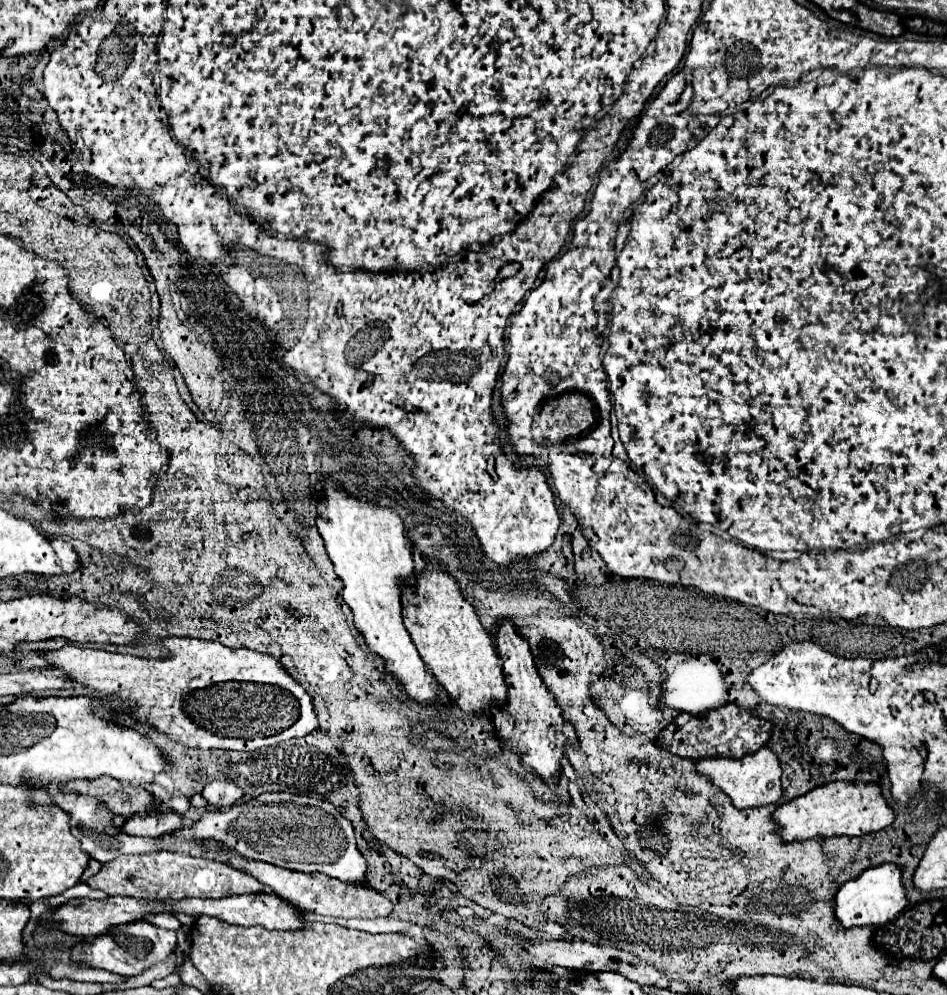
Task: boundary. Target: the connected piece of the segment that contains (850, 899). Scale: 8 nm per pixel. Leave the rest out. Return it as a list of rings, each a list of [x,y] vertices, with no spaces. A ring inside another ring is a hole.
[[[888,863],[866,869],[858,879],[852,879],[838,889],[834,903],[836,903],[834,915],[846,929],[864,927],[864,925],[878,927],[878,925],[890,923],[908,905],[908,899],[904,895],[904,887],[902,887],[902,879],[900,879],[900,869],[896,865],[888,865]]]

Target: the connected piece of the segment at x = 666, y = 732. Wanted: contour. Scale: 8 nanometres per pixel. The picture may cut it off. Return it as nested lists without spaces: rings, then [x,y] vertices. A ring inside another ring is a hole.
[[[724,705],[708,713],[708,717],[698,717],[698,719],[688,717],[688,713],[680,713],[678,717],[674,717],[674,721],[668,727],[660,731],[660,737],[656,737],[656,745],[672,755],[680,755],[690,761],[706,759],[706,757],[738,759],[748,753],[756,753],[762,745],[766,745],[766,741],[770,739],[770,731],[772,731],[770,721],[754,717],[738,705]]]

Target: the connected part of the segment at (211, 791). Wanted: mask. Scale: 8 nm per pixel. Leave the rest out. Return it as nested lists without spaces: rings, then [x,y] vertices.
[[[212,781],[202,789],[202,797],[206,799],[206,809],[220,811],[230,805],[236,805],[244,791],[232,781]]]

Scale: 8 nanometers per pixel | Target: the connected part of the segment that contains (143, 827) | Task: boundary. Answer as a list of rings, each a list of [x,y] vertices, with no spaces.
[[[178,811],[172,813],[148,813],[148,815],[136,815],[128,819],[122,825],[122,833],[126,835],[142,835],[142,837],[164,837],[176,829],[182,829],[182,815]]]

